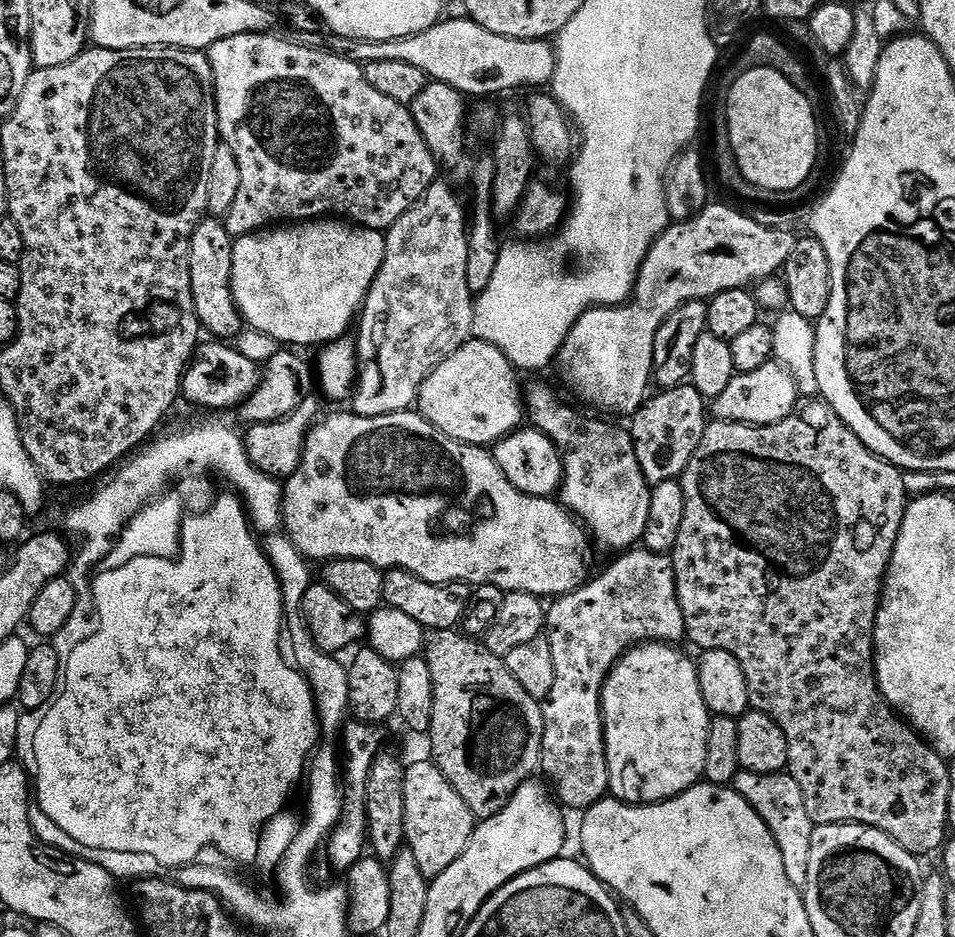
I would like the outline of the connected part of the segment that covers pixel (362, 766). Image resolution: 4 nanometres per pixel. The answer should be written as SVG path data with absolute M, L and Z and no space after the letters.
M349 719L342 729L342 791L344 793L344 812L326 841L328 860L340 871L347 873L357 862L364 859L368 842L368 811L364 805L367 782L370 778L370 766L374 758L382 751L379 727L365 724L363 720Z

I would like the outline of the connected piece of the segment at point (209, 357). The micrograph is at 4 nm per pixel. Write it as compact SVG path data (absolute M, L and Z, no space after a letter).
M228 342L201 343L196 349L191 364L184 372L182 381L183 399L202 408L232 408L244 403L260 385L262 368L257 361L246 358Z

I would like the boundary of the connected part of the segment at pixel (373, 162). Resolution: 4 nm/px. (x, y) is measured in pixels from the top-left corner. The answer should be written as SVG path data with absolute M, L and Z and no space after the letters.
M254 32L234 34L233 37L222 38L214 42L206 51L208 61L214 74L213 86L216 88L216 127L220 129L220 140L230 150L234 150L234 158L238 158L238 170L242 174L242 186L238 186L238 198L222 217L226 231L233 238L248 236L251 232L279 225L281 222L307 222L317 218L343 218L353 224L361 224L363 228L387 230L420 201L422 194L430 185L437 183L438 165L430 146L426 146L426 138L418 130L412 117L411 107L394 102L394 98L386 98L366 82L361 65L349 60L347 55L337 54L320 48L307 48L304 44L295 44L295 39L283 40L280 34Z

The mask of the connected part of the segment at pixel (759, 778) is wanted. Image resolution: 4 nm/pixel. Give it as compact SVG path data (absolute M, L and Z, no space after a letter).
M742 770L735 778L734 787L742 798L746 798L746 802L752 804L752 809L760 815L762 822L766 822L774 834L774 842L778 842L778 850L782 850L782 862L786 865L790 882L795 888L803 889L810 870L810 842L814 825L806 810L802 786L798 786L787 771L758 774Z

